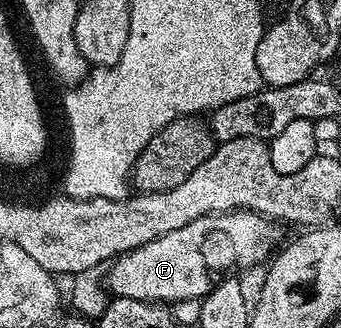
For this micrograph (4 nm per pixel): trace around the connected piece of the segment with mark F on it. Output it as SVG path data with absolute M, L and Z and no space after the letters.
M235 209L232 213L211 213L208 217L193 219L193 223L185 223L185 227L177 227L177 231L169 231L169 235L161 235L153 239L153 243L145 243L112 260L107 281L105 277L106 292L111 297L128 297L160 303L202 299L209 292L207 269L212 269L215 273L223 273L226 269L251 269L254 265L262 266L276 252L280 244L279 233L271 229L271 225L273 226L272 218L263 217L252 209Z

